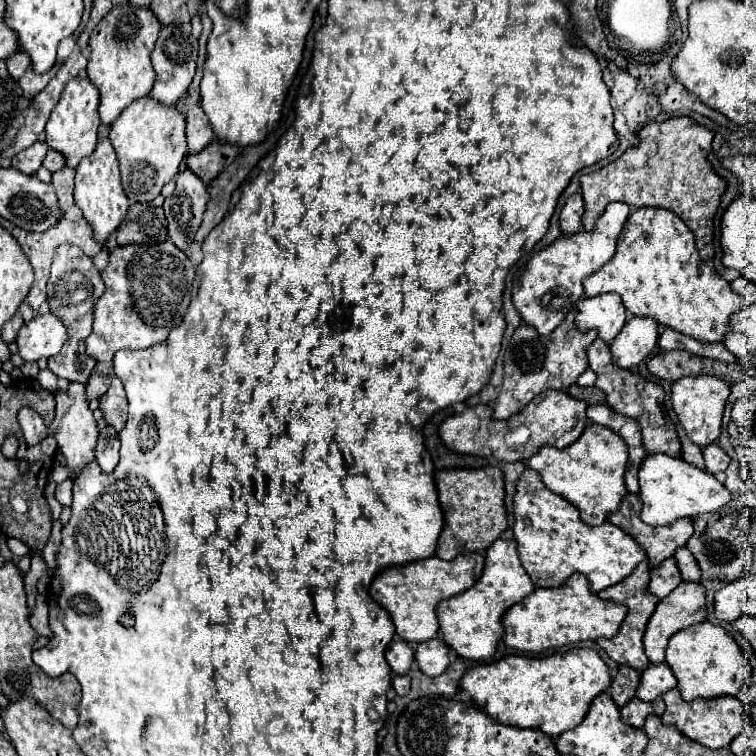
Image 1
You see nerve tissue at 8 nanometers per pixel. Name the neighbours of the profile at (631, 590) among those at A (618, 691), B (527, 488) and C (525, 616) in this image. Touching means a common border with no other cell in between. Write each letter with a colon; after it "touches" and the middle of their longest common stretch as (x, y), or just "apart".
A: touches (631, 667)
B: touches (623, 578)
C: touches (623, 618)

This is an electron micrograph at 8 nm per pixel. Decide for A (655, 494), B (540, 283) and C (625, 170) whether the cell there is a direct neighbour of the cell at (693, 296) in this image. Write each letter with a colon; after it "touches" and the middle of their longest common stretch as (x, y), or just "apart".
A: apart
B: touches (609, 258)
C: touches (683, 223)

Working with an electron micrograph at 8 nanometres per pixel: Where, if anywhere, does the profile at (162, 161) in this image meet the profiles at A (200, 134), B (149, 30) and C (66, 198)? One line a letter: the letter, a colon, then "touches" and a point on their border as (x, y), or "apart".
A: touches (185, 134)
B: touches (127, 105)
C: apart

